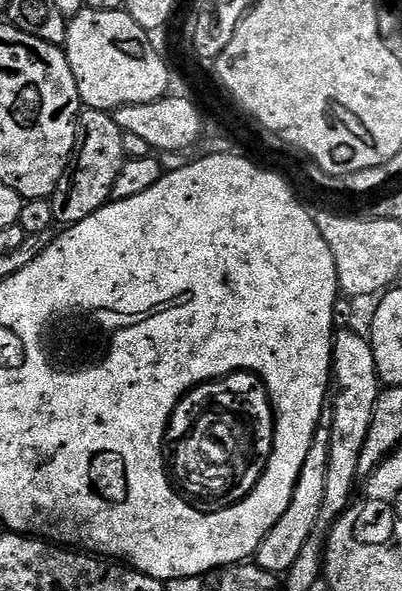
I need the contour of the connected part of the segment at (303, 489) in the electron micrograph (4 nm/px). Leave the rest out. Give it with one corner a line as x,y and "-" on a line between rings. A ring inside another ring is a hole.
322,425
314,433
314,445
310,447
310,454
302,465
302,474
298,477
290,509
286,509
278,525
274,525
274,529
260,542
260,548
256,550
254,563
262,569
287,573
294,561
298,561
298,553
302,553
306,541
310,541
310,533
314,533
314,525
318,525
318,513
322,513
322,505
326,501
326,473
330,469
331,440
331,426

